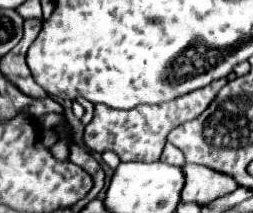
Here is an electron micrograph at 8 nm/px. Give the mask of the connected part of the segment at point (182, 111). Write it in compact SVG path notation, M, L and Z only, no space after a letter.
M218 79L218 81L212 81L208 87L196 89L174 101L160 103L160 105L138 105L136 109L130 109L130 111L108 109L106 105L96 105L94 119L84 129L84 143L90 151L98 151L98 153L114 151L124 163L126 161L144 161L144 163L158 161L170 129L200 117L200 113L208 109L208 105L216 99L216 95L226 83L228 83L226 79Z

